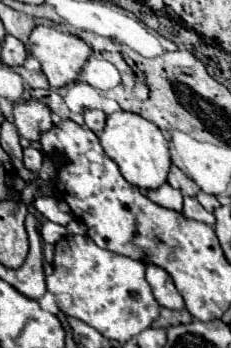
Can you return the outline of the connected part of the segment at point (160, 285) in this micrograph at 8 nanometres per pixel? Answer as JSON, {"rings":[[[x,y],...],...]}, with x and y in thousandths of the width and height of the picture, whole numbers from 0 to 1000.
{"rings":[[[636,764],[636,810],[654,816],[662,845],[697,879],[740,885],[740,891],[792,891],[801,885],[792,851],[766,839],[766,828],[749,822],[723,782],[706,782],[697,770],[671,770],[671,764]]]}

